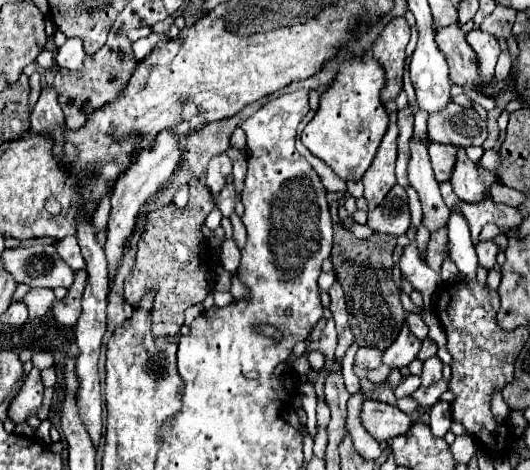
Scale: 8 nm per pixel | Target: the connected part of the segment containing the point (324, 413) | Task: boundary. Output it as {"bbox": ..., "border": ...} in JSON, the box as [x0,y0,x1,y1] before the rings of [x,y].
{"bbox":[317,399,331,429],"border":[[[319,399],[319,401],[317,401],[317,421],[319,421],[319,427],[323,427],[323,429],[327,429],[329,421],[331,421],[329,407],[325,405],[325,401],[323,401],[323,399]]]}

